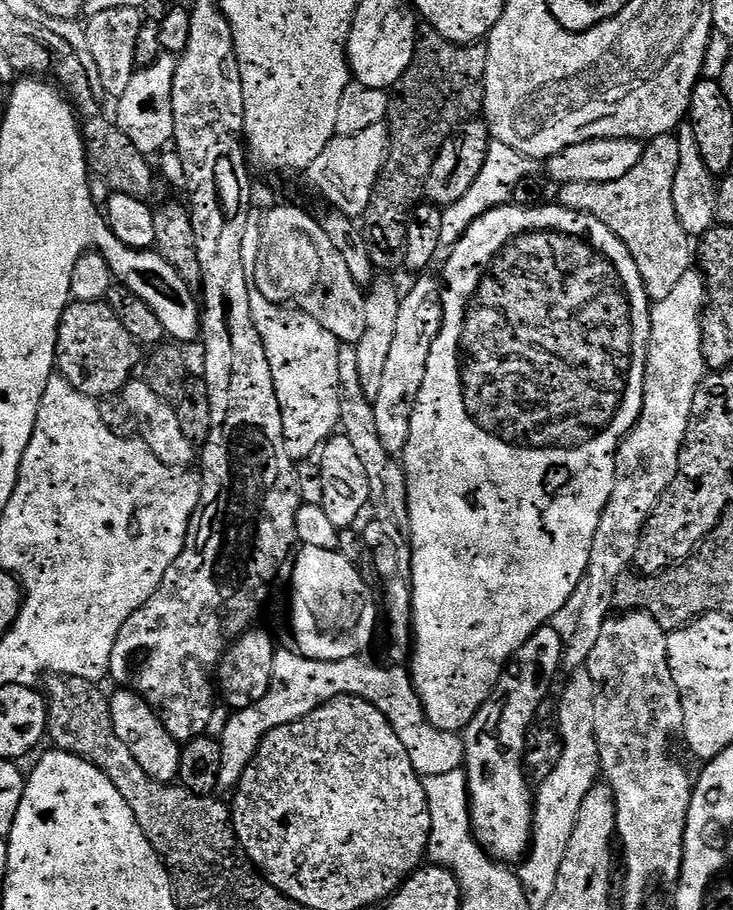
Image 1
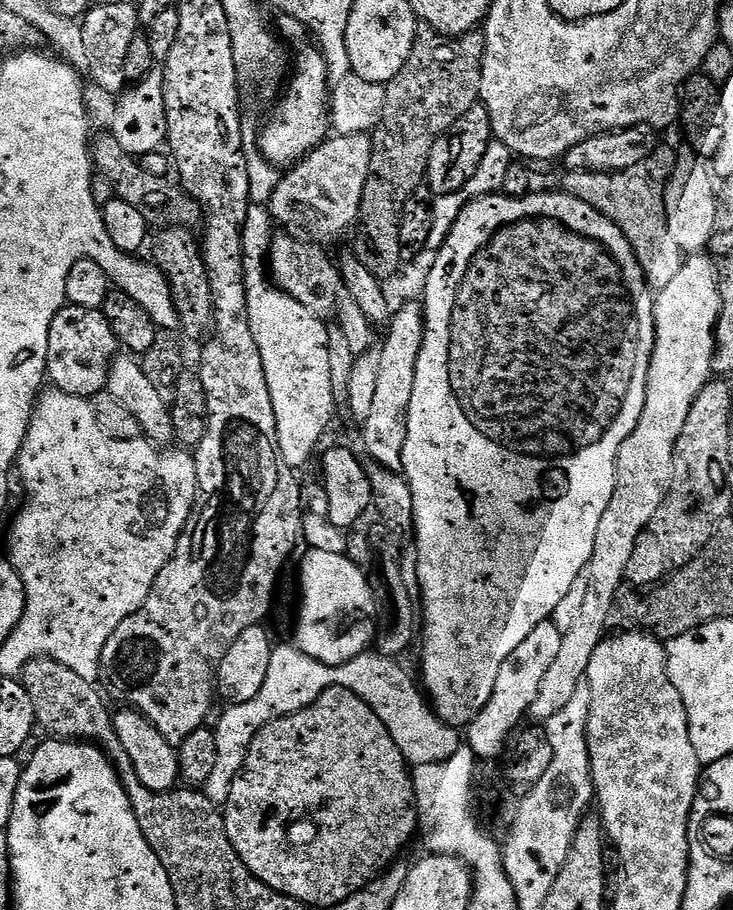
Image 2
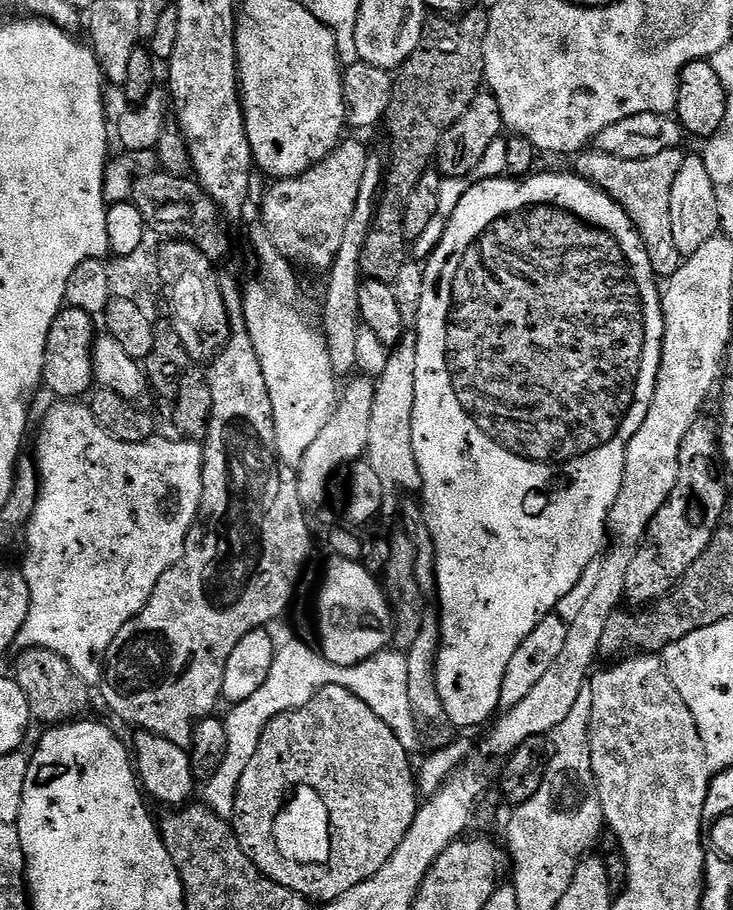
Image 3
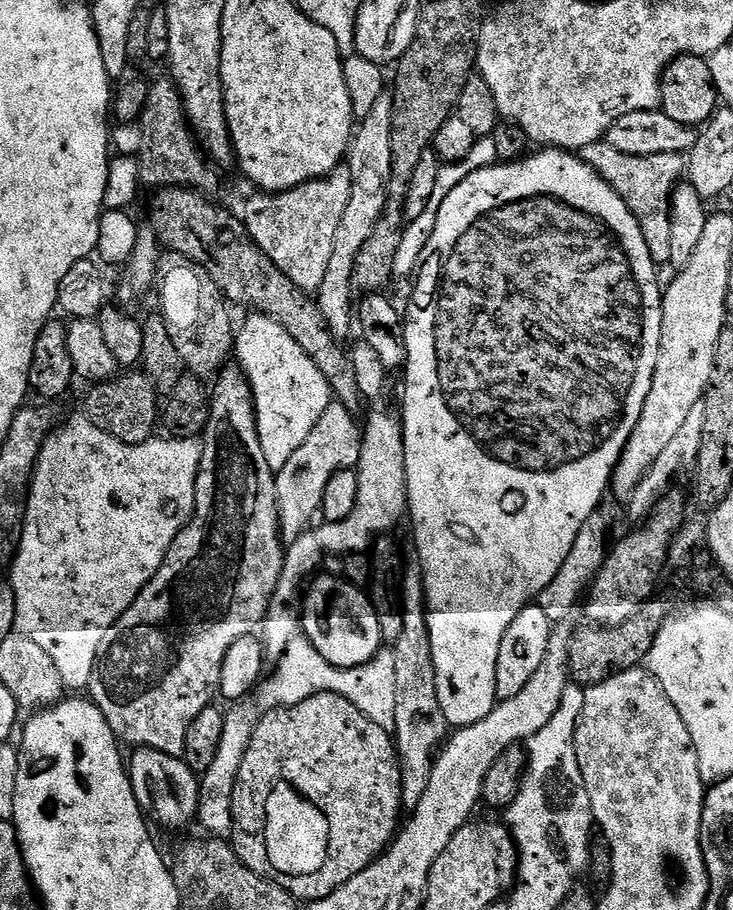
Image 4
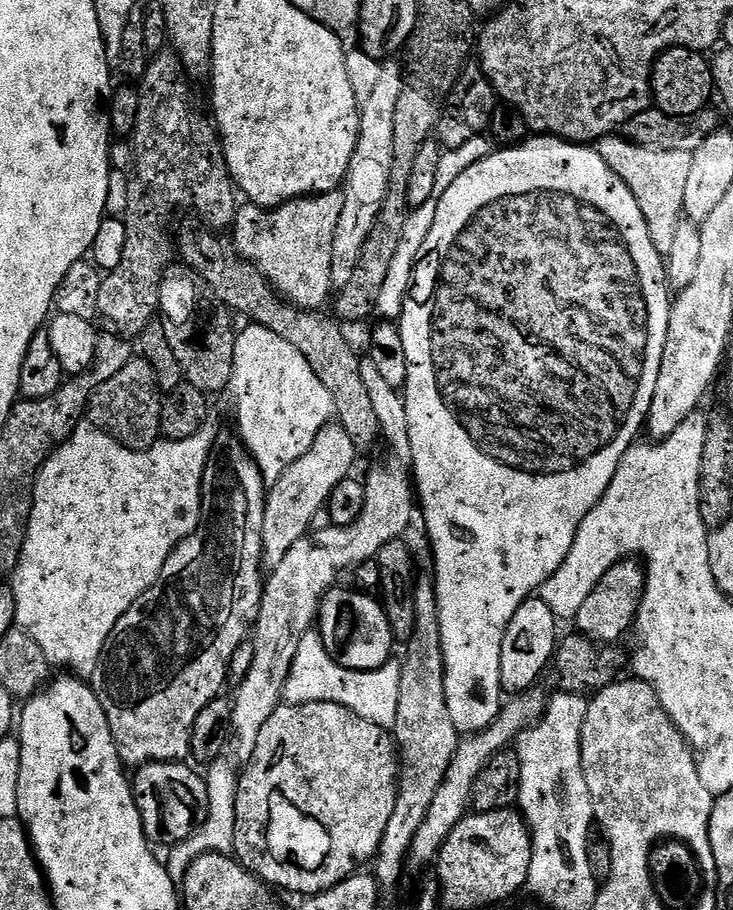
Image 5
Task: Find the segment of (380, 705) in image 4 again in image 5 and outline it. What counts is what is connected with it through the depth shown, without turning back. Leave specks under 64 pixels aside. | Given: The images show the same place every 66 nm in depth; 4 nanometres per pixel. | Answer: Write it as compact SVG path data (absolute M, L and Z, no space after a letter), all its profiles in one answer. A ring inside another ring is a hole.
M317 635L304 636L298 654L291 664L290 674L284 683L283 699L294 705L312 704L314 701L334 702L366 718L375 725L393 729L397 722L398 688L401 685L401 663L388 661L378 670L354 671L342 667L329 655Z

